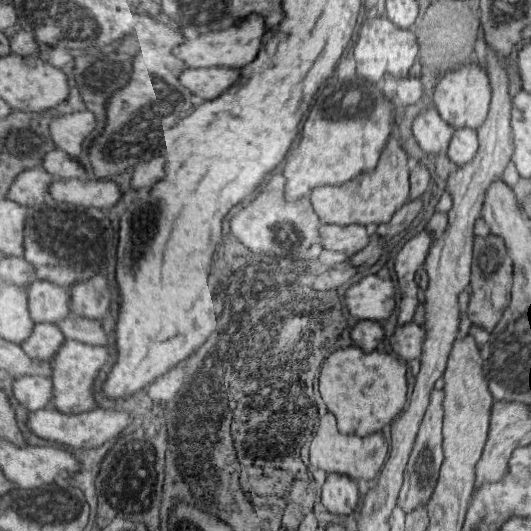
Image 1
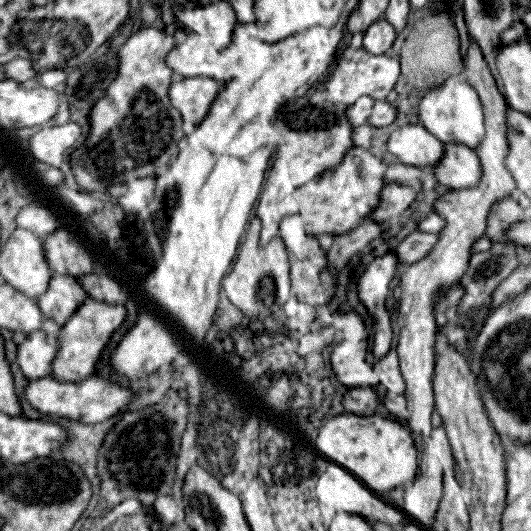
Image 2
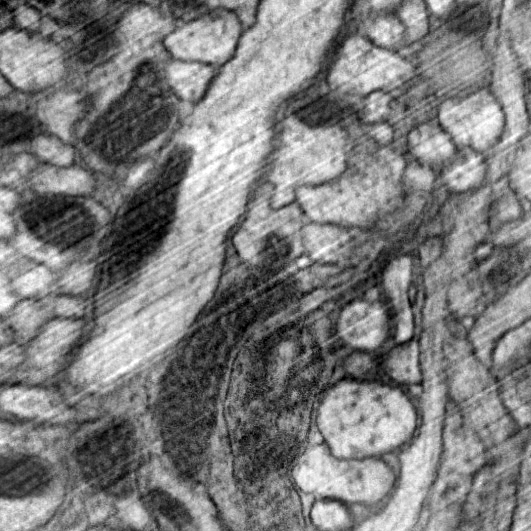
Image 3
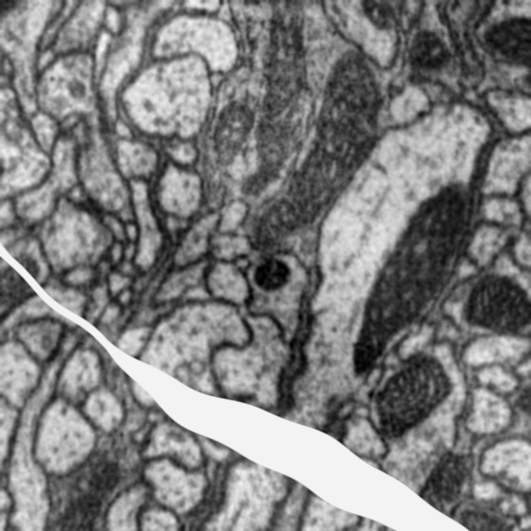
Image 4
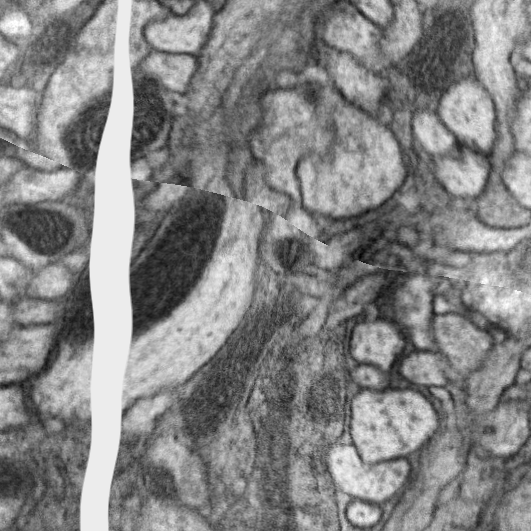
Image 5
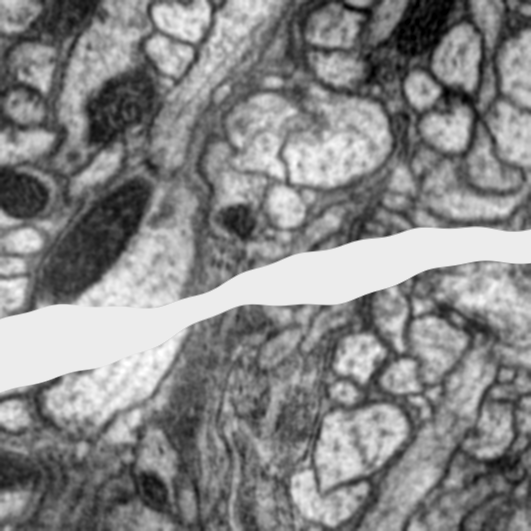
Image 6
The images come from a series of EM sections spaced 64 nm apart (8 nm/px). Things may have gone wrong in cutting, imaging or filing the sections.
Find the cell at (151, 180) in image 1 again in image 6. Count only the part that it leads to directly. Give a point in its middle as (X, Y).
(107, 166)

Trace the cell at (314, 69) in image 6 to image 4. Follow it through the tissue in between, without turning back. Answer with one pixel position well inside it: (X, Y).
(168, 438)

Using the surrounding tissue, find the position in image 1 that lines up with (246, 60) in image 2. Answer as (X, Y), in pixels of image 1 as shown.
(274, 60)

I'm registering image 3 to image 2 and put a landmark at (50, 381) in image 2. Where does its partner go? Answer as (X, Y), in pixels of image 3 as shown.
(24, 387)

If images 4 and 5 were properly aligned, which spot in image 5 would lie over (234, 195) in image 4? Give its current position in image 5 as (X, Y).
(317, 335)

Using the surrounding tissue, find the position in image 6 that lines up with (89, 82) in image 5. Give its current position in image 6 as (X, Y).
(113, 52)

